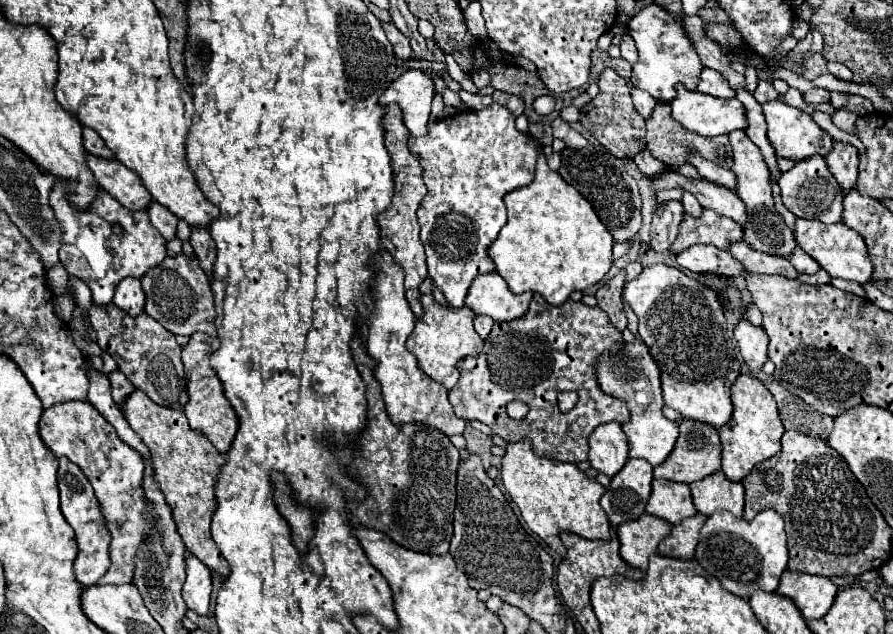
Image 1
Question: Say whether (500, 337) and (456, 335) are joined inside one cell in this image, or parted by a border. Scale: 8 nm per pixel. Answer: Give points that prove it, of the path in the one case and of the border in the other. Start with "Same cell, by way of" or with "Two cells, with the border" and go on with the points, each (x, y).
Two cells, with the border (448, 389), (453, 388), (459, 381), (460, 372), (457, 368), (459, 360), (469, 356), (477, 356), (483, 349), (484, 339)

